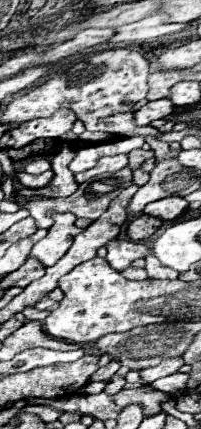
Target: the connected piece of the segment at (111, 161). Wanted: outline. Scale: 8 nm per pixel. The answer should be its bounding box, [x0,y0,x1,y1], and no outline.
[75,154,127,184]

